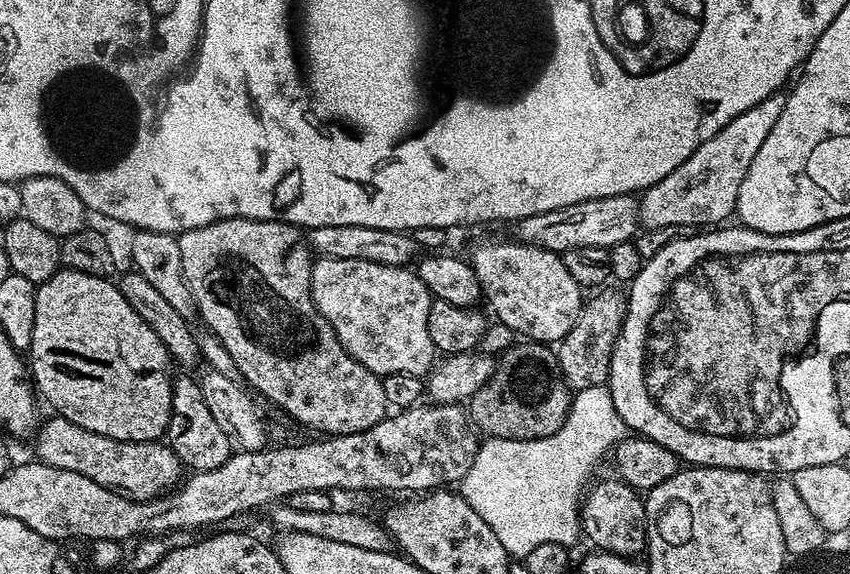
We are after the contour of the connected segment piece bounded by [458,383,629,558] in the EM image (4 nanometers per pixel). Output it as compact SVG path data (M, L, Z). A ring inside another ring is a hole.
M607 383L589 386L573 395L566 422L562 422L554 434L533 440L485 439L477 447L470 470L459 481L458 491L466 498L466 502L470 502L470 506L474 506L474 511L482 517L482 522L486 522L494 534L498 534L498 542L502 542L509 557L527 558L530 550L547 544L561 544L572 550L582 540L580 505L582 493L593 479L592 471L595 470L596 463L603 456L605 459L606 453L627 435L628 427L622 418L618 418L618 410L614 410L614 400L610 398Z

